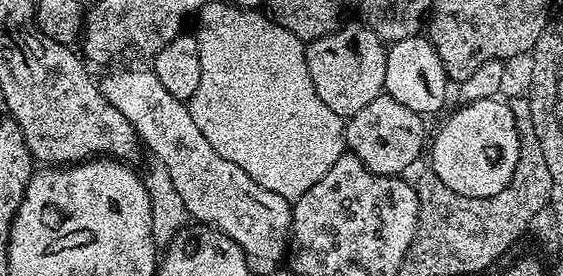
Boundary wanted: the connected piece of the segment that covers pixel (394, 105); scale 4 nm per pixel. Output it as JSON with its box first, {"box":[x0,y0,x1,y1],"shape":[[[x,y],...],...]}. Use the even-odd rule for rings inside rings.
{"box":[344,95,426,177],"shape":[[[379,95],[378,97],[374,97],[374,101],[370,101],[370,105],[365,105],[363,109],[358,109],[358,113],[347,116],[344,124],[344,145],[351,154],[358,156],[362,161],[362,165],[366,165],[366,169],[370,169],[379,175],[394,175],[400,177],[405,174],[404,170],[406,170],[407,167],[419,157],[420,150],[422,150],[423,147],[425,150],[426,139],[424,143],[424,123],[425,120],[418,113],[414,113],[414,109],[406,109],[406,105],[401,105],[398,101],[394,101],[394,97],[390,97],[389,95]]]}

